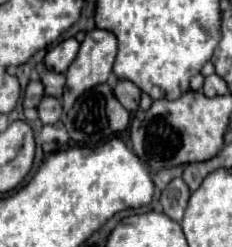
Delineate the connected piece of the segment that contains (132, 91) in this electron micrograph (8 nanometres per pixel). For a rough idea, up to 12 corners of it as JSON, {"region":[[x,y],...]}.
{"region":[[118,81],[116,99],[130,113],[140,107],[140,89],[130,81]]}

